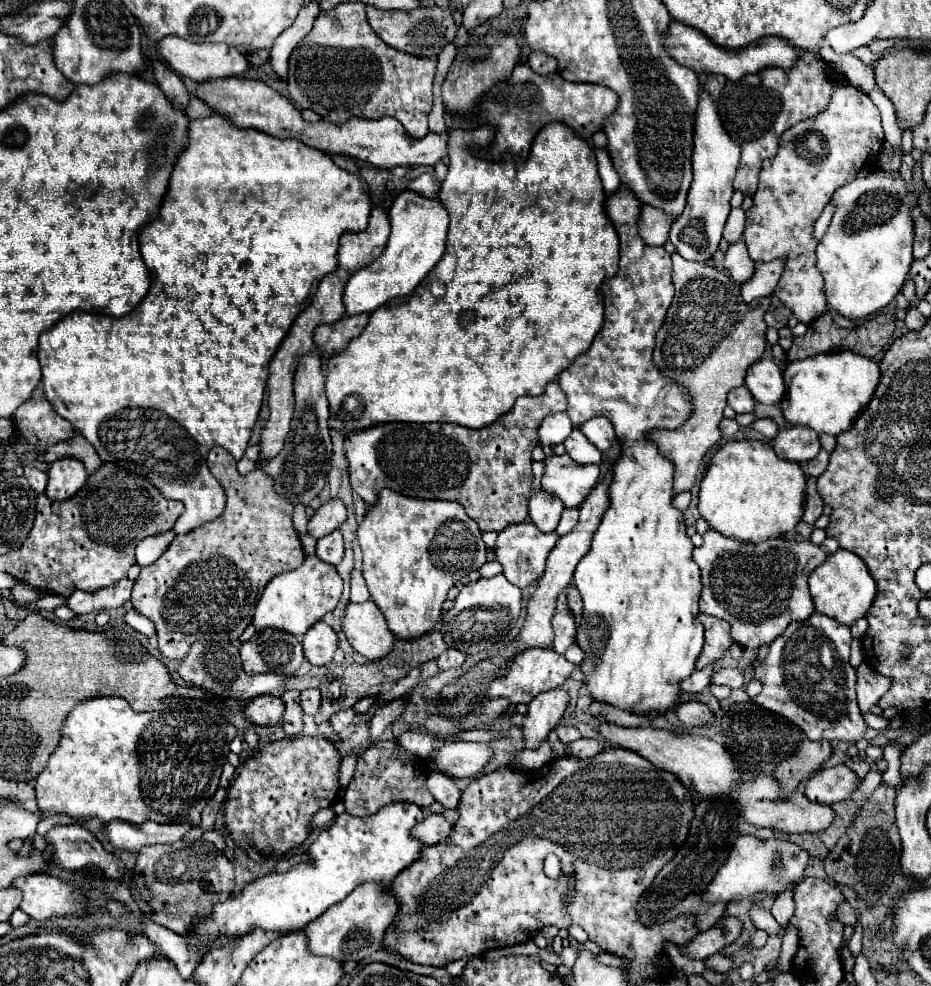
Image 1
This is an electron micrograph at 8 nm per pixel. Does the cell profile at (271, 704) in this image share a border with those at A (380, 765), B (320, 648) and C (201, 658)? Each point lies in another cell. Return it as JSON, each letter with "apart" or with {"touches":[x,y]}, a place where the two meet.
{"A":"apart","B":"apart","C":{"touches":[263,694]}}

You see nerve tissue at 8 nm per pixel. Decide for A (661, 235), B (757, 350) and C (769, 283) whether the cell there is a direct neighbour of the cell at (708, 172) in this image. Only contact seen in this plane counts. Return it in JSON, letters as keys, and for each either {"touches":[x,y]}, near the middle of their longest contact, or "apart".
{"A":{"touches":[669,228]},"B":{"touches":[689,259]},"C":"apart"}

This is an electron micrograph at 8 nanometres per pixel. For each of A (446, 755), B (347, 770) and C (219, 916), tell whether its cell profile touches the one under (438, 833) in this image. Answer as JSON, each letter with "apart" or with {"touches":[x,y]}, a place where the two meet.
{"A":"apart","B":"apart","C":{"touches":[413,836]}}

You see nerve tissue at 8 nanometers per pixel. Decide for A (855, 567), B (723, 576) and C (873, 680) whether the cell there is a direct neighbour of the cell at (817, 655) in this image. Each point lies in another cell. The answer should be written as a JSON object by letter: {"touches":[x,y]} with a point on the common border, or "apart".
{"A":{"touches":[832,618]},"B":{"touches":[789,624]},"C":{"touches":[855,692]}}

